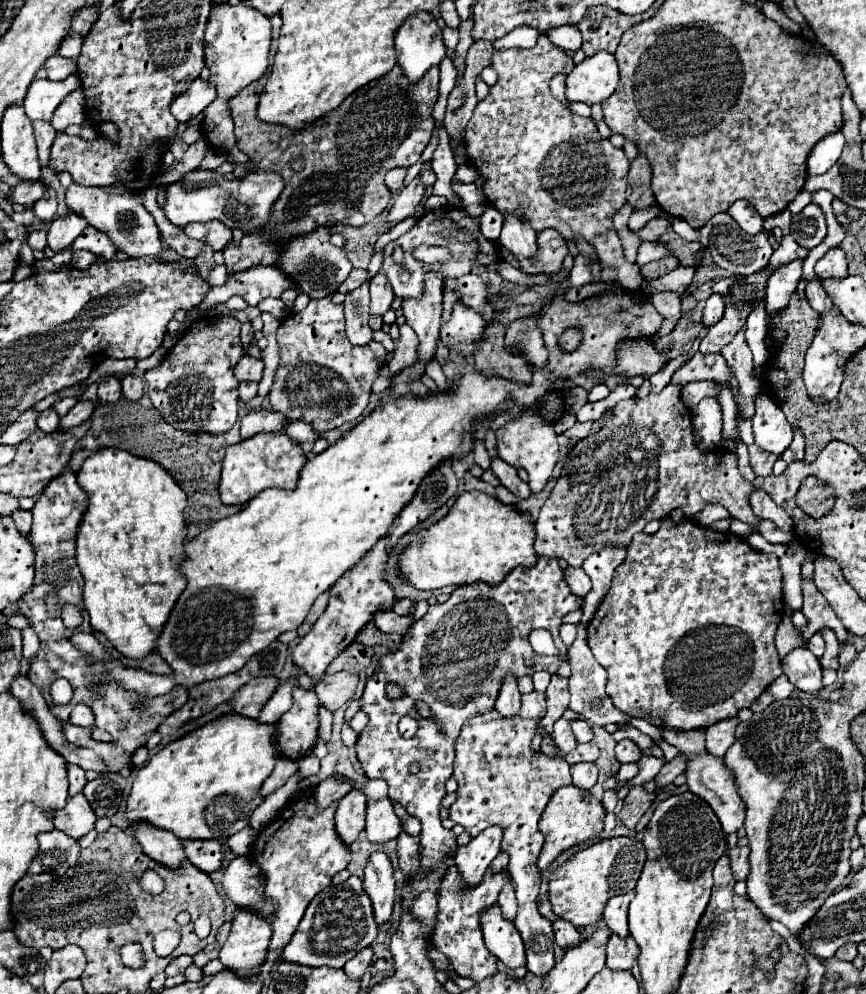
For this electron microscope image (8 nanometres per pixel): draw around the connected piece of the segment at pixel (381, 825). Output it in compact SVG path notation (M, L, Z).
M336 774L336 780L350 780L352 786L360 792L366 794L366 834L368 840L374 844L382 844L388 840L398 838L398 834L402 832L402 824L398 820L398 816L394 814L394 806L392 800L388 796L388 786L384 780L364 780L364 782L356 782L344 774Z

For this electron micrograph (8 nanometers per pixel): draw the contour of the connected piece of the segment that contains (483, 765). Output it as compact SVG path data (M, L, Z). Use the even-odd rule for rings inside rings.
M534 690L522 694L522 708L512 718L504 718L496 710L468 718L456 738L454 778L458 780L458 800L450 806L450 820L460 824L470 836L478 836L488 826L502 828L501 850L510 856L508 872L518 898L514 924L526 946L526 968L534 976L546 976L554 966L552 922L540 916L536 902L540 890L540 870L536 860L544 844L538 820L550 796L560 786L570 784L570 764L566 760L552 760L542 753L537 757L533 754L532 739L544 714L546 698Z

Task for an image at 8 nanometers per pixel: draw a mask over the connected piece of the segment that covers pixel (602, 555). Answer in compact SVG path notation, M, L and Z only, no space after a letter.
M606 546L606 548L594 552L592 556L588 556L584 560L582 568L592 580L592 590L588 592L588 596L584 596L584 608L582 608L584 616L580 620L582 626L586 626L592 620L594 610L598 608L598 604L608 594L612 574L624 562L624 556L626 556L624 546Z

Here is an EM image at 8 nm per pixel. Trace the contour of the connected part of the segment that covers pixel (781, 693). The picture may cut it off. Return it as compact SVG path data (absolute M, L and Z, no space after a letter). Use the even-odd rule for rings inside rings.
M780 674L780 678L768 688L768 692L774 696L774 698L788 698L792 694L794 686L790 684L790 680L786 674Z

